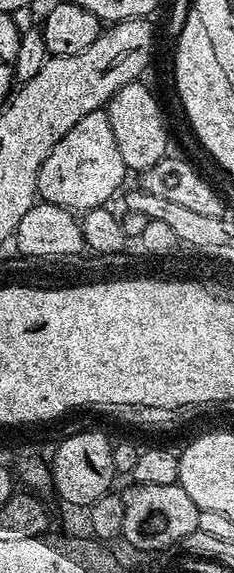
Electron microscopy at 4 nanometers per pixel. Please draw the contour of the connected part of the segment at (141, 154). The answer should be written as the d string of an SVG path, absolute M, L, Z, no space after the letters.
M136 80L125 84L107 101L109 125L113 127L113 140L117 140L117 152L121 152L121 160L128 171L142 172L153 168L162 158L168 157L167 124L164 107L159 106L155 94L143 83Z

